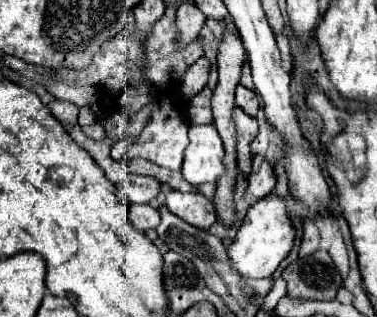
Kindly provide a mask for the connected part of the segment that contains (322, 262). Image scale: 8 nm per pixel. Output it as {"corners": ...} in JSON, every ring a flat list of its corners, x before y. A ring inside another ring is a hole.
{"corners":[[318,248,306,258,298,258,282,272,288,282,288,296,306,300,334,300,342,286,342,276,326,250]]}

